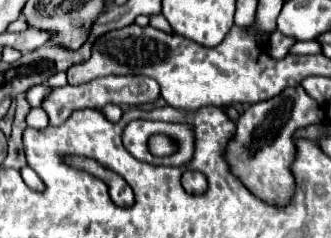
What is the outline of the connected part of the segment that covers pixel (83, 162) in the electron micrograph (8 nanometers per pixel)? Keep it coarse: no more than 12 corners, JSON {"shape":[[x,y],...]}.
{"shape":[[76,159],[74,165],[104,179],[118,207],[132,207],[134,193],[120,175],[96,161]]}

